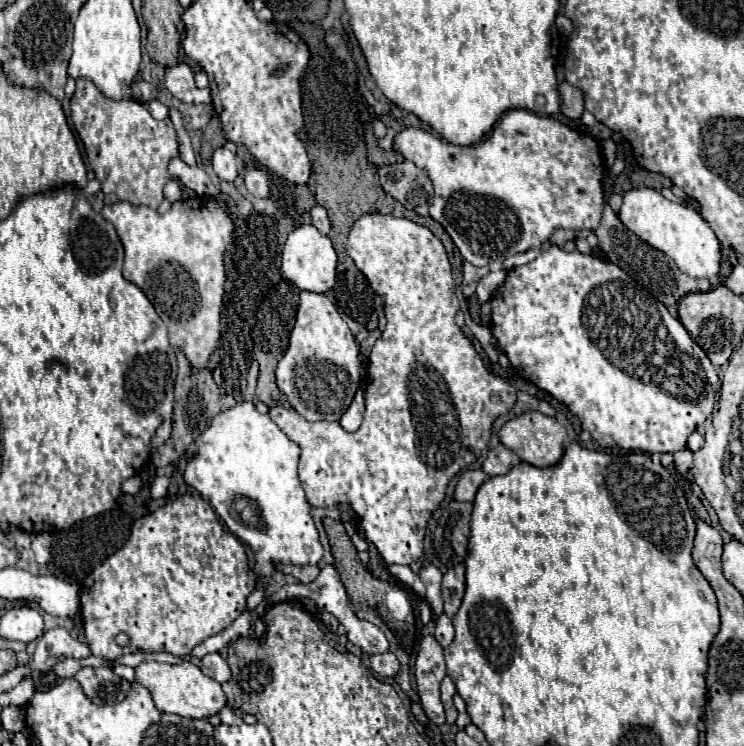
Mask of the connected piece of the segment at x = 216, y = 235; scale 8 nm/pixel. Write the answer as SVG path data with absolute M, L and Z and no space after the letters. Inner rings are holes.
M191 198L185 202L175 202L167 214L157 214L149 206L133 206L129 202L119 202L105 206L101 210L103 218L111 222L119 234L119 240L125 248L125 280L133 282L143 290L151 300L157 314L169 328L169 342L185 352L193 368L205 368L209 356L219 342L219 314L223 302L223 284L225 284L225 240L233 234L233 222L225 208L215 198Z

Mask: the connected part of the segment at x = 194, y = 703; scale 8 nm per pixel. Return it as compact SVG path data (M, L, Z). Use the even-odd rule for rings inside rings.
M141 662L135 668L135 682L145 686L159 712L179 714L183 718L209 718L219 714L219 710L227 704L227 698L221 690L221 684L213 678L205 676L195 664L181 662L181 664L165 664L165 662Z

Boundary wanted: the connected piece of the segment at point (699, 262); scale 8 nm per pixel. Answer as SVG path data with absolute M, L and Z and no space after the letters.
M633 188L623 196L619 218L643 242L675 260L683 274L691 278L709 278L709 280L719 274L721 266L719 240L695 208L671 202L651 188Z

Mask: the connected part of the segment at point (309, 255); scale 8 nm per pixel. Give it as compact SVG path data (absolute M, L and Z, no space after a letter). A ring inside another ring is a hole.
M301 224L297 226L289 236L283 246L281 254L281 272L283 278L291 280L299 290L309 290L309 292L329 292L335 286L335 268L337 268L337 254L333 250L333 244L329 236L319 234L319 230L313 224Z

